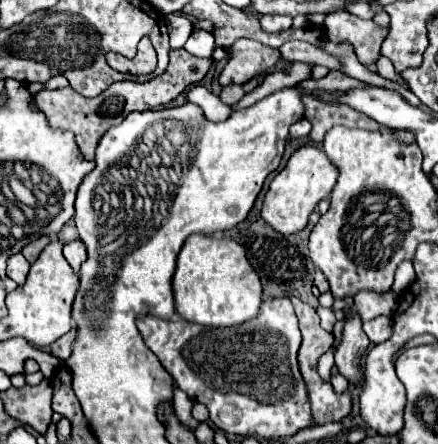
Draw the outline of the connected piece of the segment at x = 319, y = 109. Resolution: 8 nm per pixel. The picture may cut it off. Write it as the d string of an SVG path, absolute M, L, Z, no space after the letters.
M306 96L304 106L306 106L306 118L312 122L310 140L316 144L322 142L324 134L336 124L346 124L350 128L362 128L362 130L380 128L378 122L370 122L370 118L362 118L362 114L350 110L348 106L326 106L326 102L318 102L318 98L314 96Z

